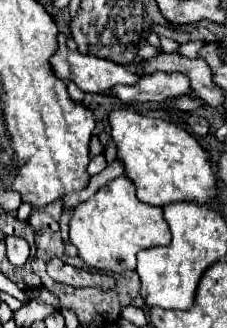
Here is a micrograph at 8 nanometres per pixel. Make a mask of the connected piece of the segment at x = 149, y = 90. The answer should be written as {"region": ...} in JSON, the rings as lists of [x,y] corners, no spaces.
{"region":[[[157,72],[157,74],[149,74],[149,76],[141,76],[141,80],[137,80],[137,84],[131,86],[123,86],[117,84],[115,88],[103,92],[107,96],[119,98],[121,104],[131,106],[135,102],[165,102],[167,98],[177,98],[183,94],[189,94],[189,80],[185,80],[185,76],[181,74],[165,74],[165,72]]]}

